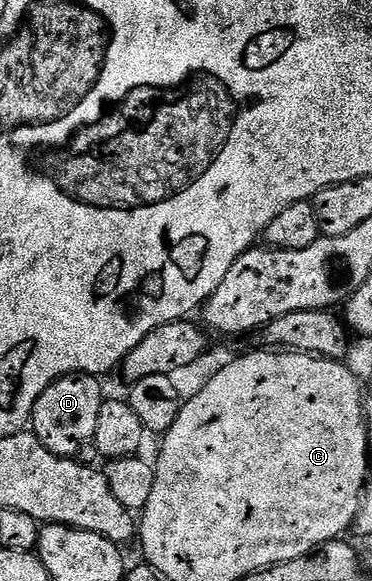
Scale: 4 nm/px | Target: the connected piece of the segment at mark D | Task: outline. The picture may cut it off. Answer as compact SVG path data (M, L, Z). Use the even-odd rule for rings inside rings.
M67 374L54 380L54 384L38 396L30 430L38 436L38 440L42 440L42 444L46 444L46 448L50 448L50 452L76 456L84 445L92 442L98 428L98 412L102 412L102 404L106 401L100 382L101 379L94 374Z

